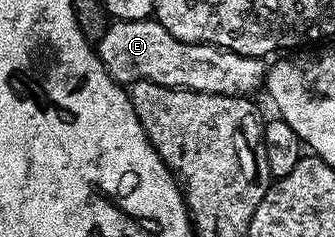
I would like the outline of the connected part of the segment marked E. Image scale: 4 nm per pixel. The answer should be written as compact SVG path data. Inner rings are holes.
M154 18L110 23L103 39L97 42L96 52L108 74L124 86L139 80L151 80L166 88L189 88L195 92L221 93L223 96L252 95L251 92L264 85L267 69L266 63L260 57L237 55L213 44L181 42Z

